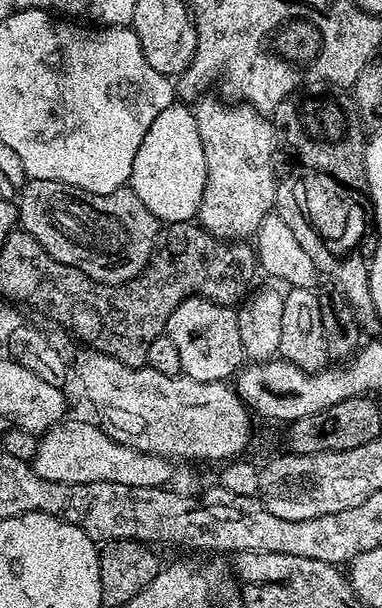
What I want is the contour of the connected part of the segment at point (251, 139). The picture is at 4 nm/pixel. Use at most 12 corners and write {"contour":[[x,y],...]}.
{"contour":[[202,98],[197,222],[247,241],[272,214],[277,135],[260,112]]}

